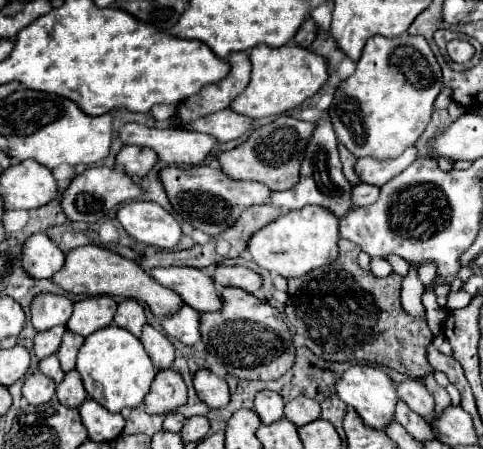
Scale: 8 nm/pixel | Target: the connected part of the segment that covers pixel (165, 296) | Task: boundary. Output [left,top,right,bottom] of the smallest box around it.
[51,245,181,317]

